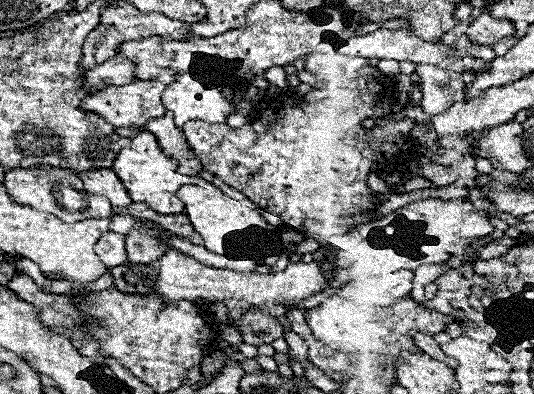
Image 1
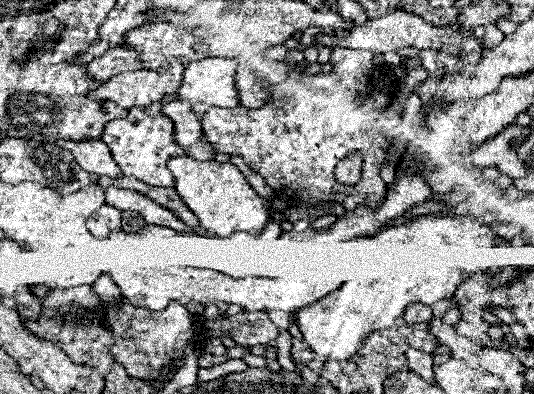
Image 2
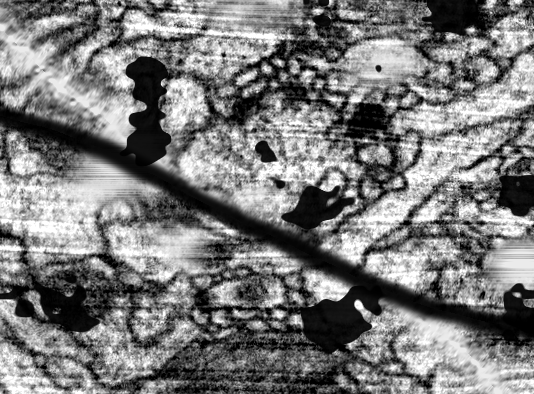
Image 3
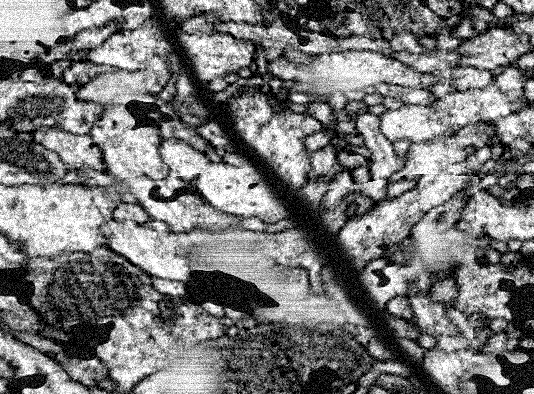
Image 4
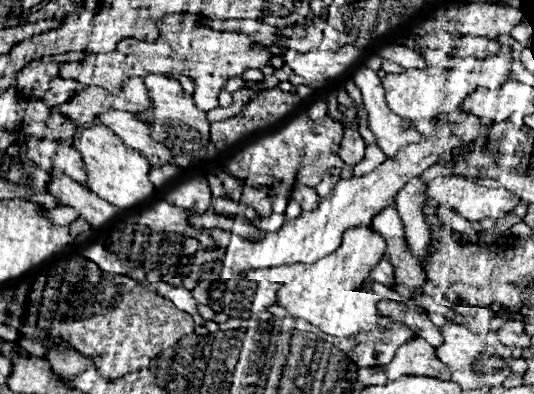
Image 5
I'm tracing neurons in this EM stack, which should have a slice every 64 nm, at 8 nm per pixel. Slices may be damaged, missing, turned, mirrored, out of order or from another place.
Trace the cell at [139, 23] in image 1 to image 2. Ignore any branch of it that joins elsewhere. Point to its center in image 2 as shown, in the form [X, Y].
[131, 8]

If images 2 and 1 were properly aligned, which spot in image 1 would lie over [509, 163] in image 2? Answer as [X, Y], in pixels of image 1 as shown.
[503, 154]

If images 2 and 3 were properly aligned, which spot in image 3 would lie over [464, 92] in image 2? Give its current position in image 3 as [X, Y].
[455, 123]

